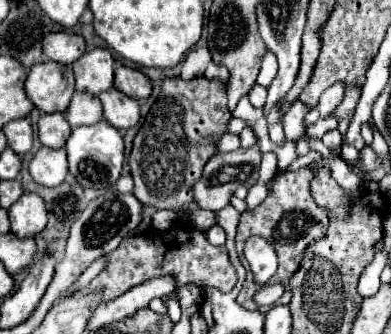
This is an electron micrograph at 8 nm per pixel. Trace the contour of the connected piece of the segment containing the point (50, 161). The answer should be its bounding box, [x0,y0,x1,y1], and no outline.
[29,147,67,187]

